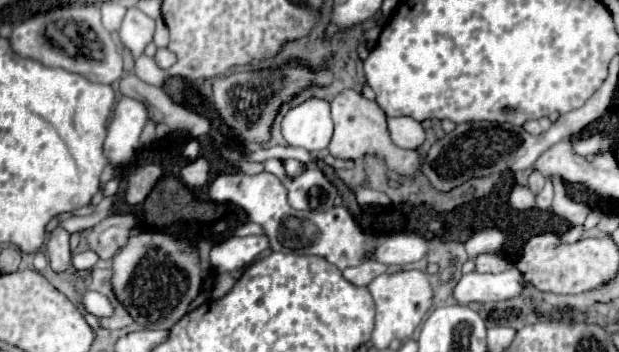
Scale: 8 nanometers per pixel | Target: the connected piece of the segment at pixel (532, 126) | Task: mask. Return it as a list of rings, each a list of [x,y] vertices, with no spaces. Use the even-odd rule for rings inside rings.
[[[543,117],[543,119],[533,119],[533,121],[527,121],[523,127],[525,127],[525,131],[529,131],[531,135],[539,135],[539,133],[543,133],[543,131],[547,131],[547,129],[551,127],[551,121],[549,121],[547,117]]]

